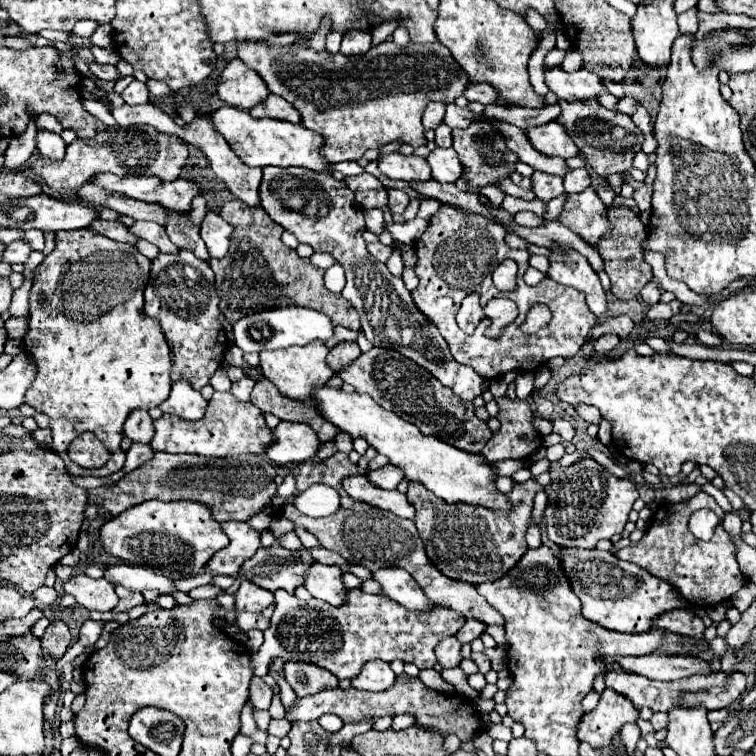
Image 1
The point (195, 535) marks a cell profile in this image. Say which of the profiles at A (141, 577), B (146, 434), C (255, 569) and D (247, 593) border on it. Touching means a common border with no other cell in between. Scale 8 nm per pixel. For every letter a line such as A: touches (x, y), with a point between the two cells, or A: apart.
A: touches (151, 567)
B: apart
C: apart
D: apart

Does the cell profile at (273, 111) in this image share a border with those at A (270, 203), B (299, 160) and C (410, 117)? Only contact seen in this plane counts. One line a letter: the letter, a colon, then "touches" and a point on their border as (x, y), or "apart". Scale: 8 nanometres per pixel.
A: apart
B: touches (272, 118)
C: touches (288, 102)

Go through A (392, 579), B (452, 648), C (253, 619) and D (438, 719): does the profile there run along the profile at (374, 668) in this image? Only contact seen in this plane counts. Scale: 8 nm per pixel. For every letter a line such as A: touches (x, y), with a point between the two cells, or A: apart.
A: apart
B: apart
C: apart
D: touches (375, 691)

